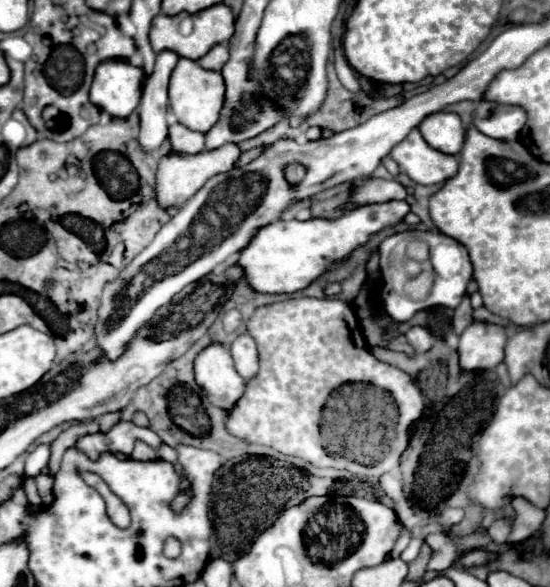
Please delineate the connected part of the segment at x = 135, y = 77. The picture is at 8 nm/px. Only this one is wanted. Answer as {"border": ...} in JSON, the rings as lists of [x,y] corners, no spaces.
{"border":[[[101,61],[91,85],[91,103],[113,117],[129,117],[141,99],[143,79],[143,69],[127,61]]]}

